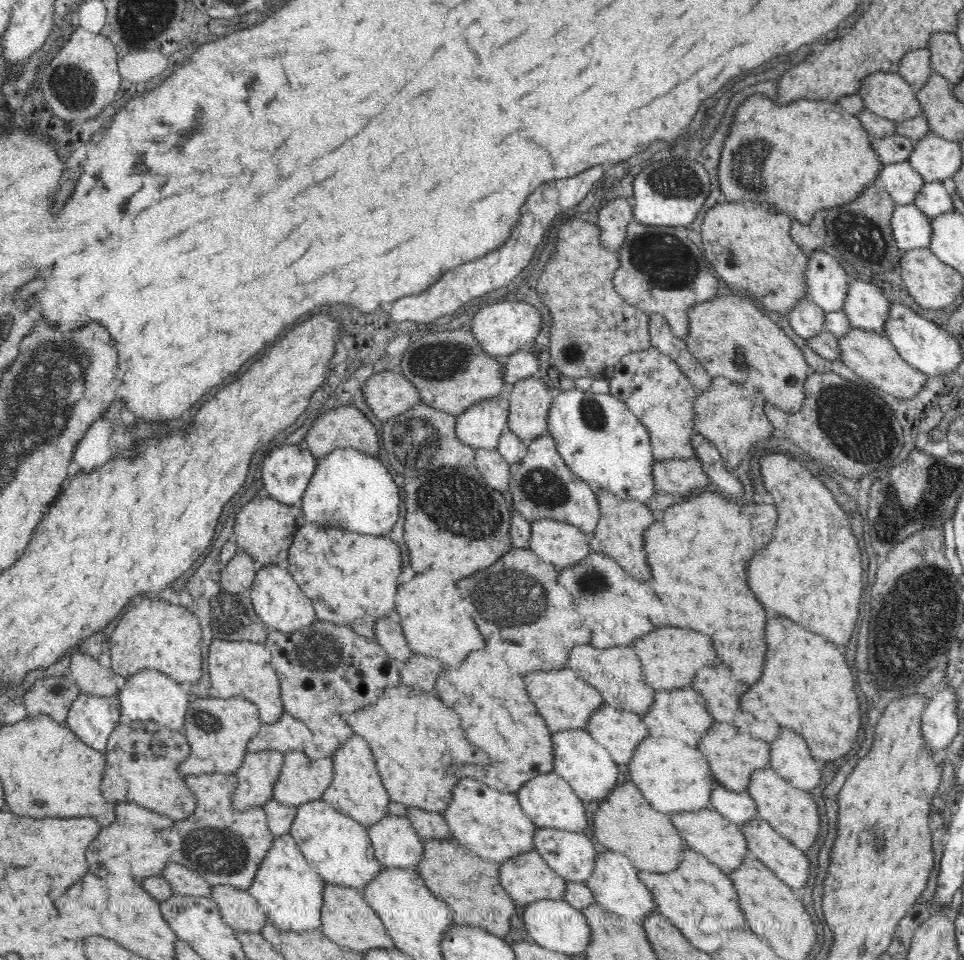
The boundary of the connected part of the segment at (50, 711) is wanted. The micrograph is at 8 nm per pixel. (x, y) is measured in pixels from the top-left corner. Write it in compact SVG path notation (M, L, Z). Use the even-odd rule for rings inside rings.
M49 676L38 679L23 696L28 716L46 714L64 725L68 710L80 693L76 682L66 676Z

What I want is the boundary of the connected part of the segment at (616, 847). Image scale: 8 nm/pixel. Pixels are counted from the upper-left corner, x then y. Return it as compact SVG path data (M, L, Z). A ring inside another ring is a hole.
M626 780L616 785L606 800L600 801L593 814L593 822L598 842L607 850L628 857L640 871L666 874L676 870L682 860L682 852L688 847L668 816L654 810L636 785Z

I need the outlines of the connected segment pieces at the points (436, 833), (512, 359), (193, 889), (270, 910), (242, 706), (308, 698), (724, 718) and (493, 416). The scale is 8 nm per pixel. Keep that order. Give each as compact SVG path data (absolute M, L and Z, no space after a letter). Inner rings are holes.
M407 808L406 818L412 823L423 841L432 838L440 840L452 839L450 827L444 820L444 815L440 813L428 812L420 808Z
M529 349L518 350L501 361L502 378L506 383L516 384L528 377L541 378L538 358Z
M167 862L166 866L162 868L161 876L170 883L175 894L211 898L211 884L206 881L204 876L198 874L195 870L189 869L187 866Z
M288 834L275 836L272 848L260 862L260 868L252 880L248 893L250 893L265 908L267 921L278 928L280 932L312 932L321 931L321 911L324 905L325 881L318 871L311 866L302 851L298 849L294 837Z
M212 694L205 698L192 696L191 704L188 710L186 710L182 733L189 742L190 754L196 754L200 758L204 758L204 756L212 756L214 758L216 754L222 754L222 758L228 762L228 766L222 766L222 768L226 768L226 774L235 774L247 753L248 742L261 730L261 726L262 722L257 707L248 700L245 700L245 698L232 696L222 699Z
M317 623L296 630L296 632L280 632L269 629L268 636L264 642L266 649L272 653L272 664L276 669L278 680L280 681L280 694L283 708L286 712L302 720L314 734L314 740L327 746L344 744L352 734L351 728L346 728L346 723L342 718L342 712L356 712L377 702L379 693L384 688L396 687L400 682L400 663L392 658L377 642L372 638L360 636L356 631L346 625L338 623ZM334 716L334 728L328 726L318 726L318 722L326 724L326 718Z
M723 664L716 667L704 666L696 671L691 688L705 696L704 705L715 721L728 723L740 731L747 731L754 716L743 714L739 706L739 697L748 690L748 686L740 686L731 682L730 678L730 669Z
M501 396L486 398L486 400L472 404L468 410L456 416L456 437L474 450L482 448L494 451L497 449L504 430L508 429L508 406L509 400Z

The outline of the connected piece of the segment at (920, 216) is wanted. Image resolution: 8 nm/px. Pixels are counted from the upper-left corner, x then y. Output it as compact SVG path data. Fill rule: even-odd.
M914 203L895 205L890 218L892 237L902 252L926 249L932 240L932 223Z

